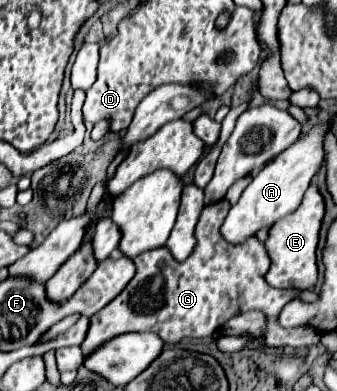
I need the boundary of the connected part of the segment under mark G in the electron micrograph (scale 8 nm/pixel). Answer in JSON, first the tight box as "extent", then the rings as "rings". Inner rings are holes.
{"extent":[80,198,320,358],"rings":[[[222,198],[214,206],[206,206],[202,210],[200,222],[196,226],[196,240],[198,242],[196,242],[196,248],[186,262],[174,262],[166,248],[148,250],[148,252],[142,252],[134,258],[136,274],[128,282],[126,290],[122,290],[122,294],[118,294],[118,298],[114,298],[114,302],[110,302],[110,306],[104,306],[98,314],[94,314],[94,318],[90,318],[86,338],[80,344],[84,358],[88,358],[92,352],[96,352],[108,340],[112,340],[120,334],[126,334],[126,332],[154,332],[168,344],[178,344],[182,338],[206,338],[206,336],[212,336],[222,326],[222,322],[226,322],[234,314],[246,312],[246,310],[262,310],[266,314],[270,326],[268,326],[264,342],[268,346],[274,346],[274,348],[284,348],[284,346],[308,348],[308,346],[314,346],[320,342],[320,334],[316,330],[306,328],[306,326],[294,328],[294,330],[282,330],[282,326],[278,326],[278,314],[280,314],[282,306],[286,302],[290,302],[298,294],[298,290],[278,290],[278,288],[272,288],[266,284],[264,276],[266,276],[266,270],[270,266],[270,258],[266,254],[264,244],[256,236],[250,236],[242,244],[230,244],[222,238],[220,226],[222,226],[228,210],[230,210],[230,202],[226,198]]]}

